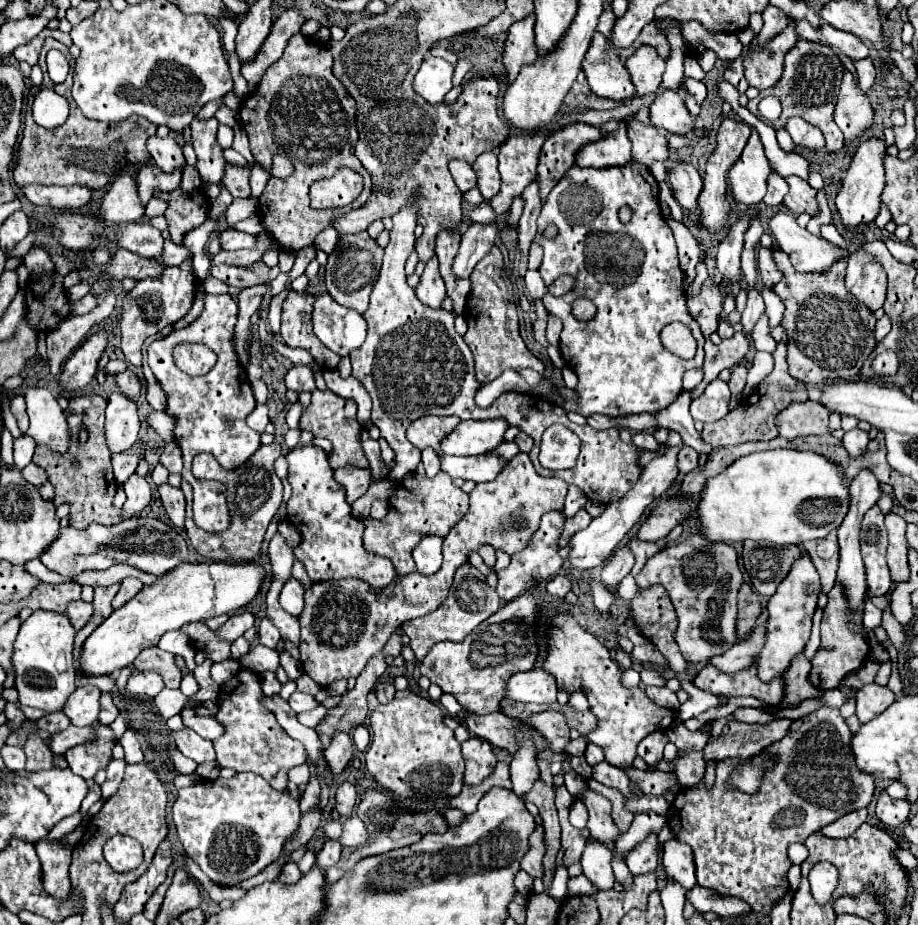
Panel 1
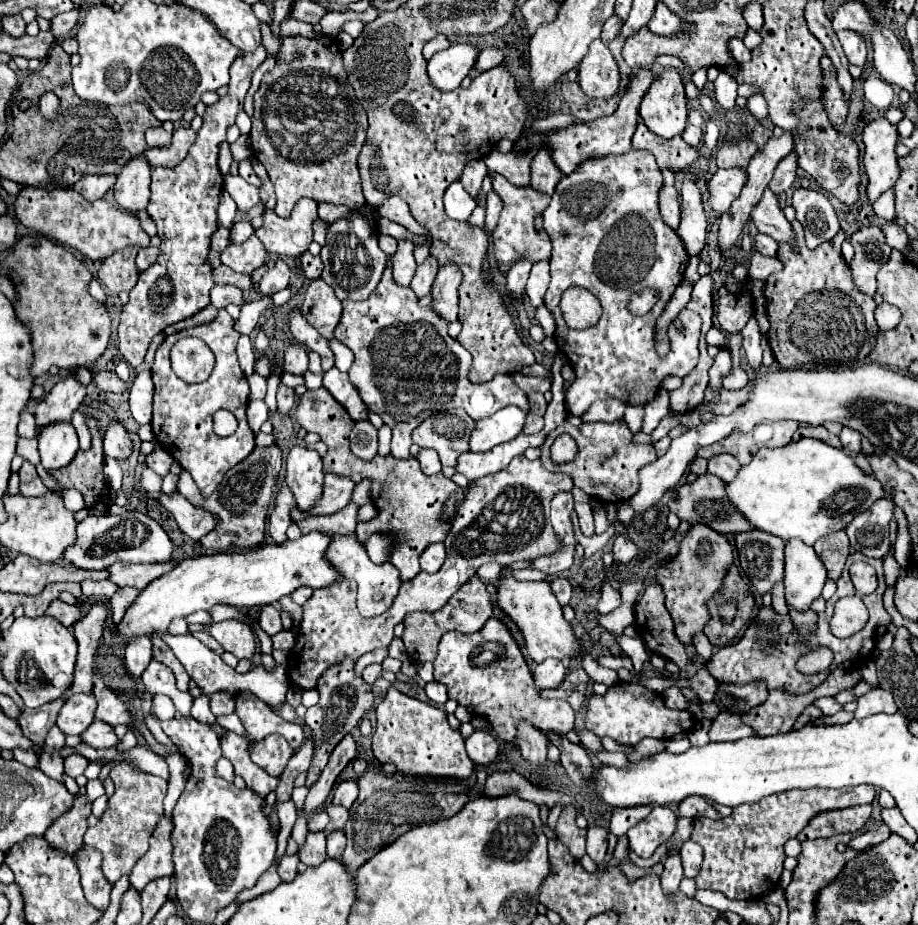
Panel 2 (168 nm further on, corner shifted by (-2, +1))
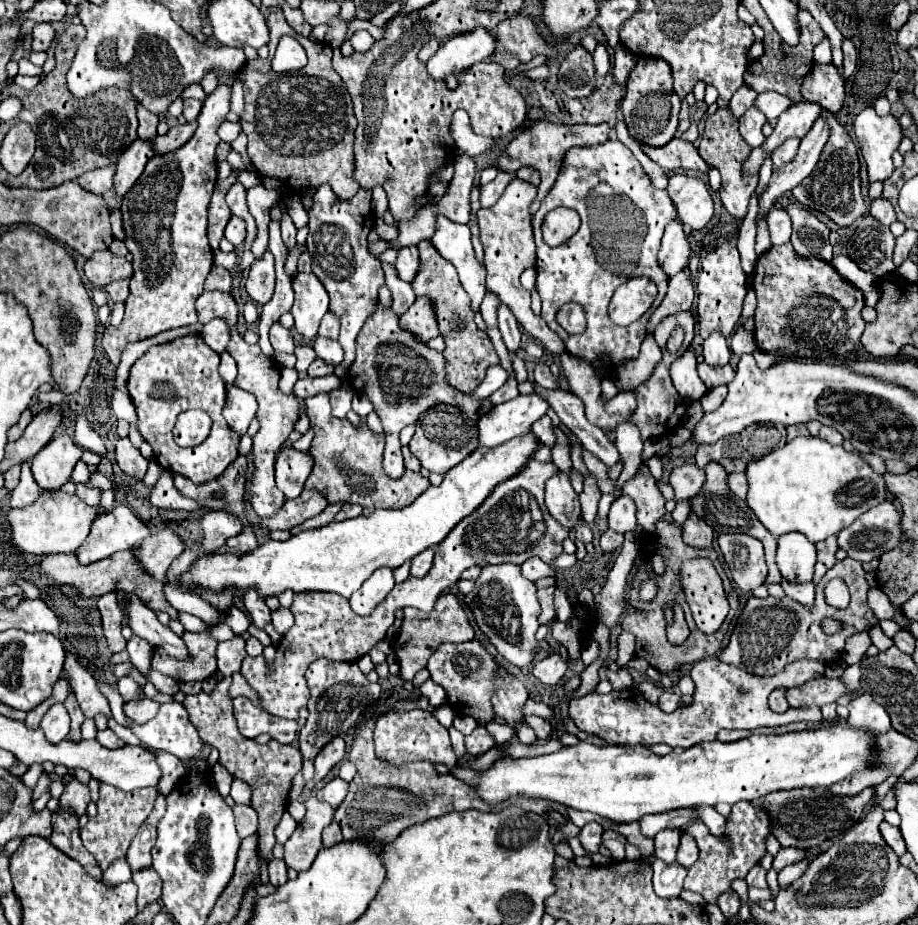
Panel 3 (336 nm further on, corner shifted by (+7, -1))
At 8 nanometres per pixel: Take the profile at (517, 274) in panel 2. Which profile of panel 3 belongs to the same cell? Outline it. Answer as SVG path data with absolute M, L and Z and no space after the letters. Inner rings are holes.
M500 305L500 307L498 307L498 327L500 327L502 339L504 339L506 347L508 347L508 351L518 353L518 351L520 351L522 333L520 333L520 329L518 329L516 317L512 315L512 311L510 311L506 305Z

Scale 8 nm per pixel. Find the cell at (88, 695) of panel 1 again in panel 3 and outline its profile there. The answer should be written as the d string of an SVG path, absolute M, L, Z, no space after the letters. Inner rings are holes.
M56 703L46 711L46 715L40 721L40 729L44 731L50 743L60 743L66 739L70 731L70 717L62 703Z

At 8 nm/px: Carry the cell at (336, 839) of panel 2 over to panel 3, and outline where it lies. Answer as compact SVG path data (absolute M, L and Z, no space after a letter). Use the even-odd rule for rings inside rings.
M332 821L332 823L324 829L322 841L324 841L324 847L332 847L332 845L336 845L336 843L342 841L342 829L340 829L340 825L338 825L336 821Z

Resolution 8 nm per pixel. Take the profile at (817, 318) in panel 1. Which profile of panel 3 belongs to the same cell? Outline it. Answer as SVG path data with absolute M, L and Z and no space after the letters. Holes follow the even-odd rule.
M790 243L776 245L758 257L752 287L758 297L758 307L754 313L754 339L760 349L792 351L798 353L802 361L840 363L858 347L860 335L866 327L866 321L860 315L864 307L864 295L860 289L840 277L840 273L830 263L820 259L798 259Z

